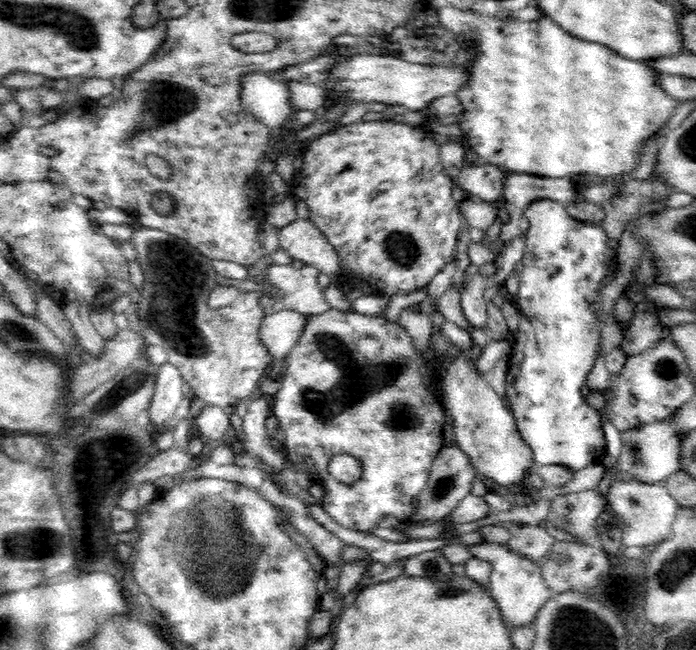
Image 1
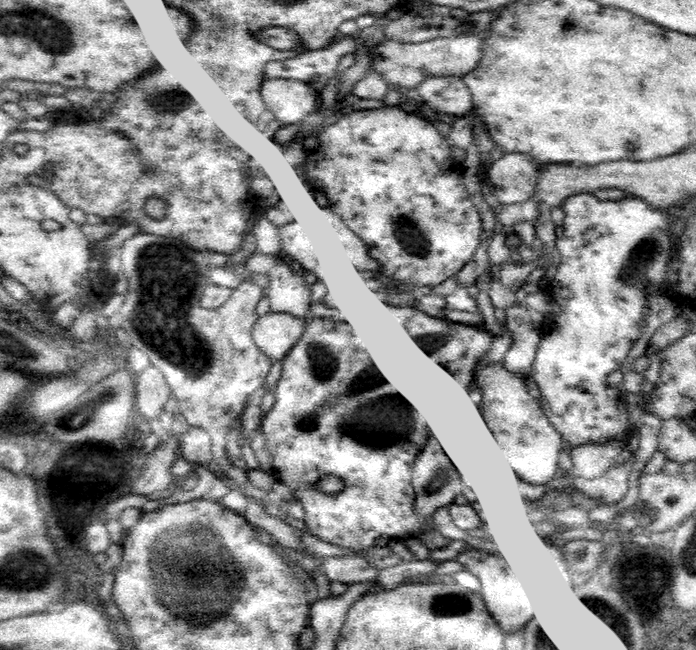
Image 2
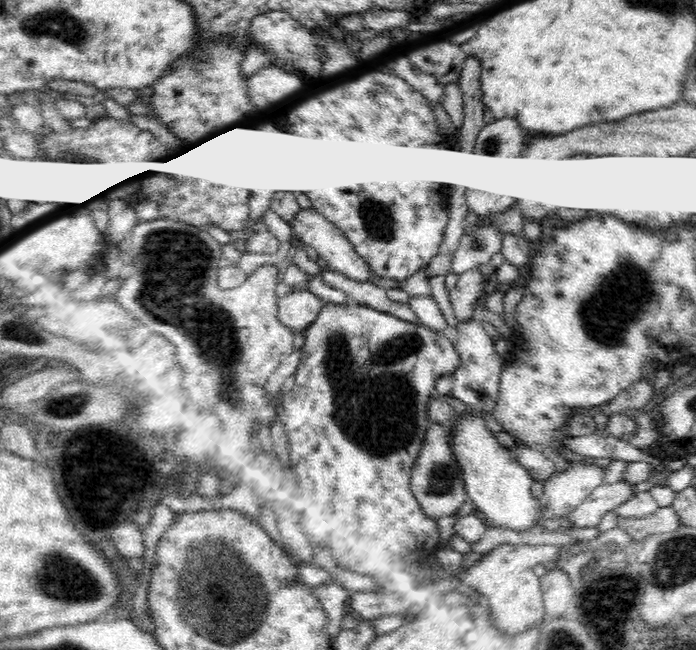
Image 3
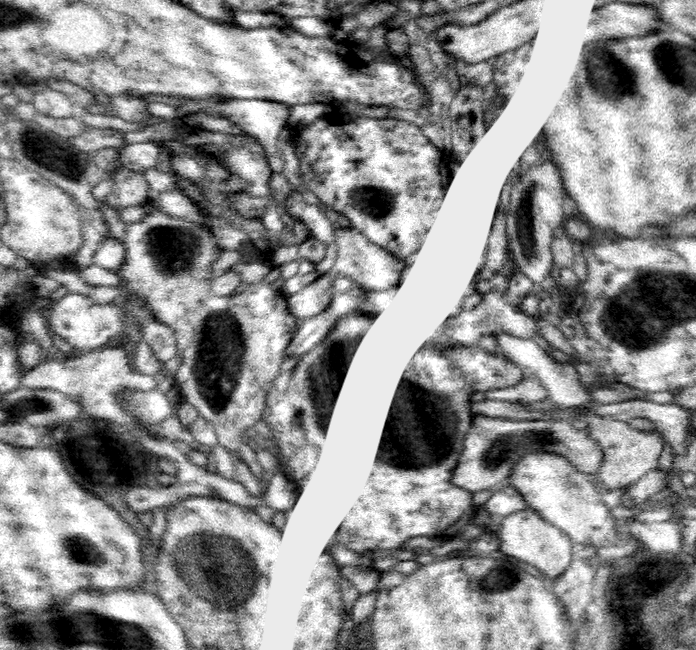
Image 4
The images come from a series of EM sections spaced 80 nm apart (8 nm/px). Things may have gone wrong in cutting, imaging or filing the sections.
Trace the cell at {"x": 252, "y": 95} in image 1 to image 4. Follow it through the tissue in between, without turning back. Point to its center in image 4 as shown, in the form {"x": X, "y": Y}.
{"x": 259, "y": 119}

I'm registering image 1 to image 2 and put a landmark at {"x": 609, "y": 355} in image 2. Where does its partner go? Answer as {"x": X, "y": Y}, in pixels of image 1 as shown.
{"x": 578, "y": 372}

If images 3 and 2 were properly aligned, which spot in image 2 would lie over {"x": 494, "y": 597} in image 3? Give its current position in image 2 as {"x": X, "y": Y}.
{"x": 492, "y": 581}

